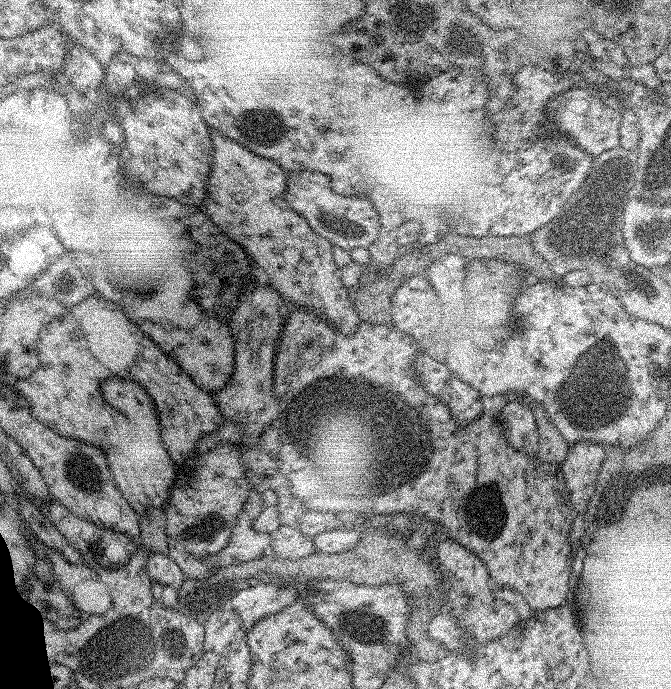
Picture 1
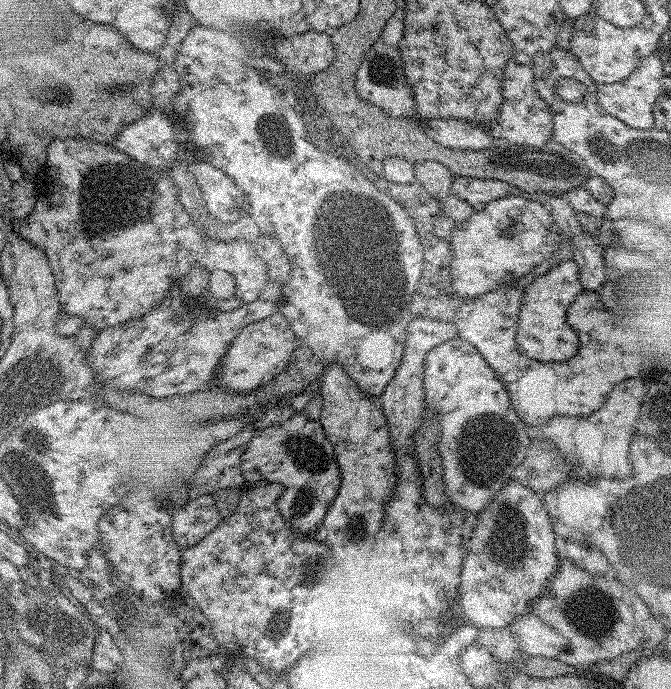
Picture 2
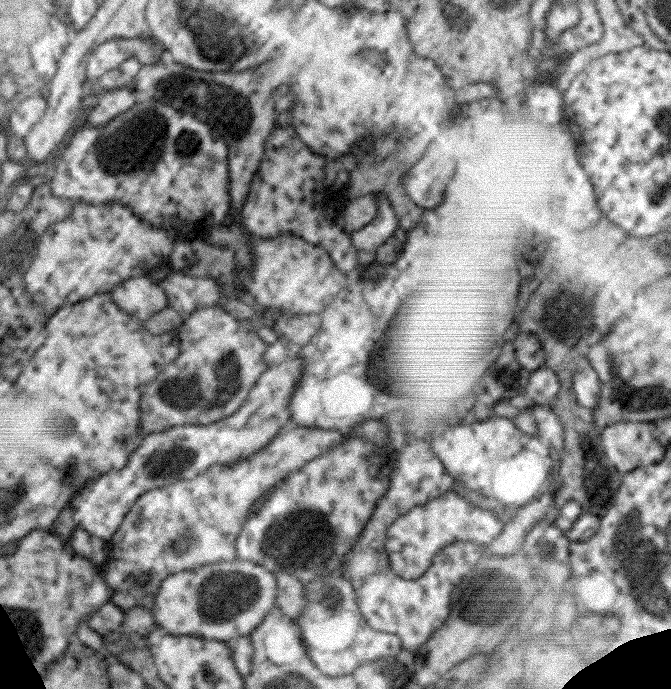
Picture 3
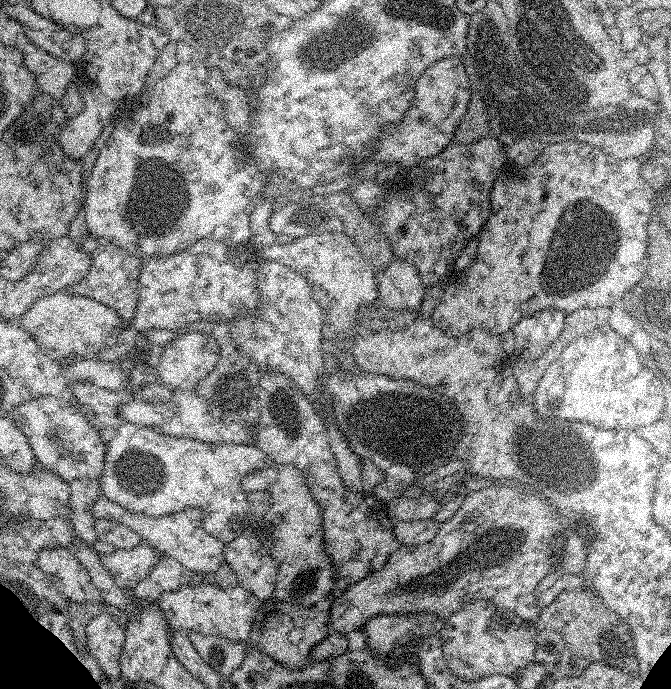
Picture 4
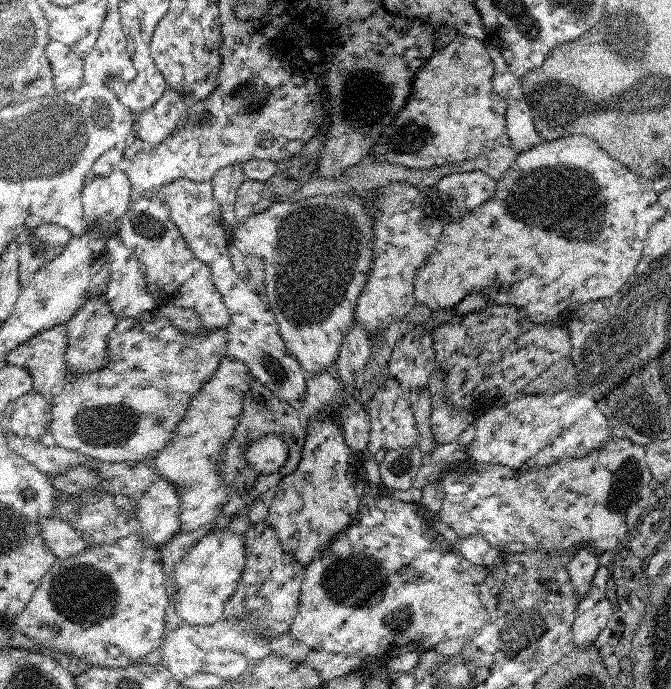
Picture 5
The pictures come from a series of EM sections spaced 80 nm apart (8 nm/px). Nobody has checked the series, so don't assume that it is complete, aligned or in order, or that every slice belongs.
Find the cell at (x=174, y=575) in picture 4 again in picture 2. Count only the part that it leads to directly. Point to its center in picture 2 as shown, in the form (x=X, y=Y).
(x=610, y=354)

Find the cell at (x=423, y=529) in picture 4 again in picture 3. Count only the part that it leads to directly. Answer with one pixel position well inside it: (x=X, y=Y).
(x=544, y=388)

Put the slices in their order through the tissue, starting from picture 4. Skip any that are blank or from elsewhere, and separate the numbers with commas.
4, 5, 1, 2, 3

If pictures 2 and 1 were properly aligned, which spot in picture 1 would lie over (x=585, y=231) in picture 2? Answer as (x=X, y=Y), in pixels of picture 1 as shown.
(x=154, y=537)

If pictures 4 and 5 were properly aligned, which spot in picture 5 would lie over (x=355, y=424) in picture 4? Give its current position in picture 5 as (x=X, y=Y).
(x=296, y=305)

